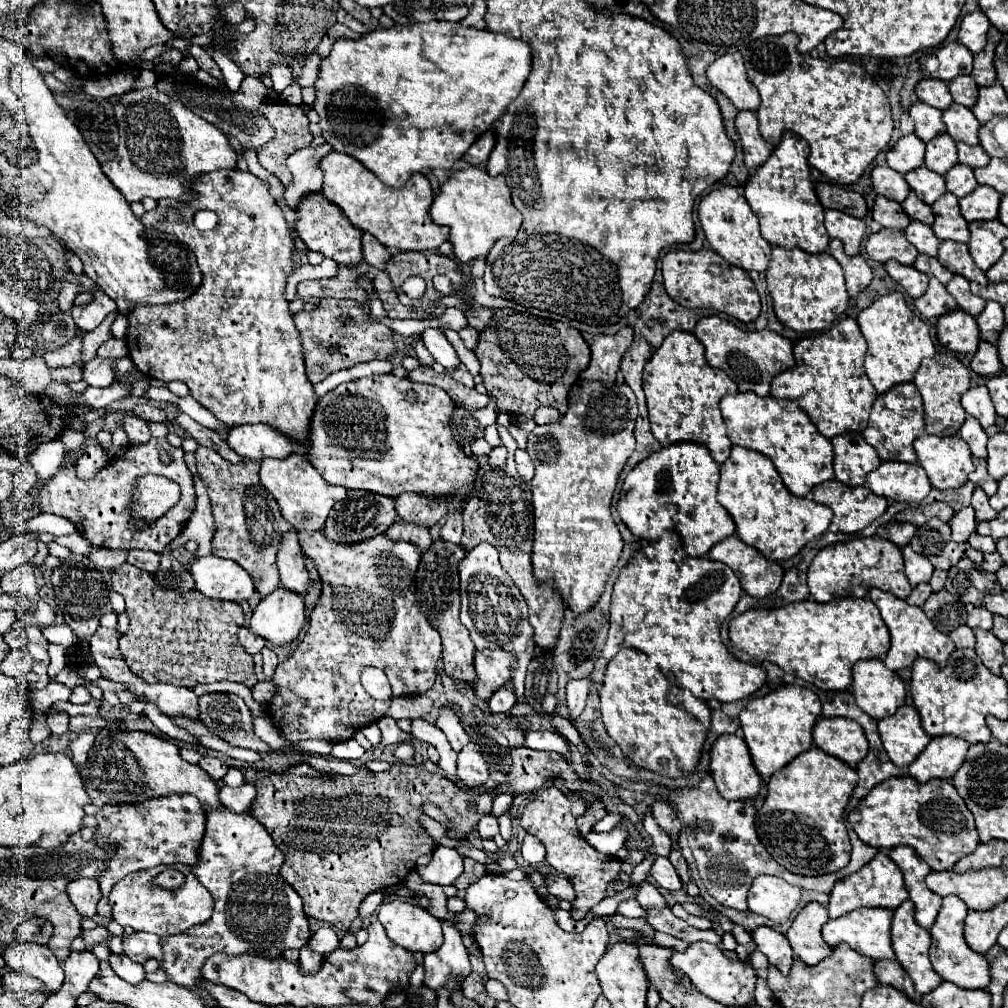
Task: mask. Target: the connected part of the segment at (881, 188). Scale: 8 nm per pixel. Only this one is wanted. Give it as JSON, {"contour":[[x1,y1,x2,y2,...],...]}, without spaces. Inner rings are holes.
{"contour":[[875,166,873,174,871,174,871,184,877,194,881,194,889,200,897,200,897,202,903,202,907,198,907,194,911,192,903,174,899,174,897,170,893,170,889,166]]}

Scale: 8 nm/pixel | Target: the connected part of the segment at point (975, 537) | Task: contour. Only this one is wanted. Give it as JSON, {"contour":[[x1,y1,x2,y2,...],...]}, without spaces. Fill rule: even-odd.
{"contour":[[973,532,973,534,969,536,969,544,971,544,973,548,981,550,981,552,993,552,993,550,995,550,995,540,989,538,989,536,981,536,981,534,977,534,977,532]]}

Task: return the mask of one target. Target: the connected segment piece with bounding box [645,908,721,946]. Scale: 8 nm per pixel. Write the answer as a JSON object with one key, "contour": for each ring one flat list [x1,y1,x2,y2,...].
{"contour":[[665,908,665,914,657,912,657,910,651,910,651,912,645,912,645,918,649,920,649,924,659,930,659,932,667,932,675,938,681,938,685,942,695,942,695,940,707,940,711,944,717,944,721,946,721,936,715,932,715,930,699,930,699,928,693,928,689,926,685,920,677,918,669,908]]}

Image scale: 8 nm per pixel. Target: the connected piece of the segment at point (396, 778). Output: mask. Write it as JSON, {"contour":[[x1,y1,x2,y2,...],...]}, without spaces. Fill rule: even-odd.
{"contour":[[513,748,513,752,519,752,519,760,515,760,517,764,513,762,507,774,507,782,503,782,495,790,487,790,485,794,467,792,459,788,455,782,451,782,449,778,429,772,423,764,411,766,403,762,393,762,391,770,379,774,371,772,365,766,359,766,357,774,353,776,343,776,337,772,319,772,309,764,297,764,295,768,289,768,279,774,271,774,255,782,257,798,251,804,251,812,263,826,267,826,267,832,271,834,275,844,285,852,285,864,281,866,281,876,303,898,305,914,309,918,329,922,339,930,349,930,367,894,383,890,387,886,401,884,405,876,415,868,417,858,431,854,439,846,419,822,419,816,423,814,423,804,439,806,439,810,449,818,449,822,453,824,453,828,447,830,449,838,467,838,467,834,475,830,479,818,491,812,491,804,495,796,501,792,505,794,533,792,541,788,547,778,557,778,557,776,565,778,567,786,573,792,583,790,577,772,567,764,567,760,561,754,537,752,531,748],[469,802,477,802,477,812,467,810]]}

